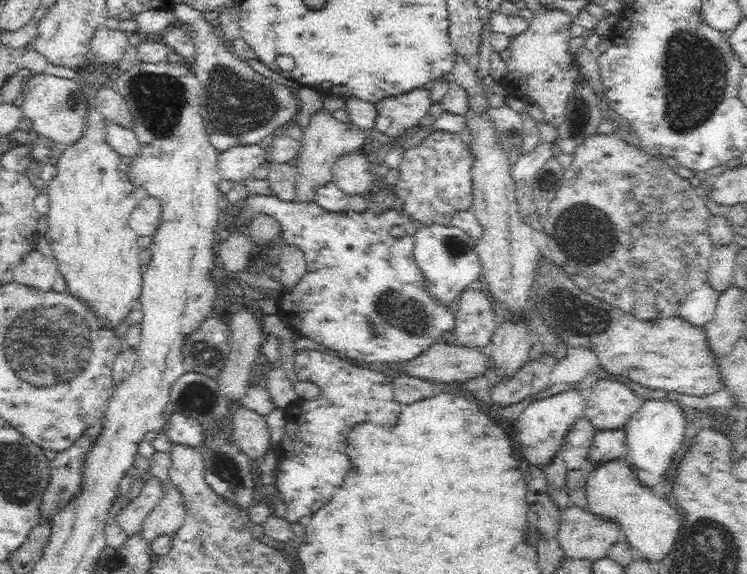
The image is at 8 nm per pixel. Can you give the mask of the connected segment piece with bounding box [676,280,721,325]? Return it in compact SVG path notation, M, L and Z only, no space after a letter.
M706 280L702 286L692 289L686 295L676 314L696 325L705 325L713 317L720 293L709 280Z

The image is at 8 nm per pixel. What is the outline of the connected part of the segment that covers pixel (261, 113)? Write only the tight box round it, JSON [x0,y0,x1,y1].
[171,4,299,153]

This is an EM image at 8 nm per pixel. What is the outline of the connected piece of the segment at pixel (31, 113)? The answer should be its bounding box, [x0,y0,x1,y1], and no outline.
[19,73,86,145]

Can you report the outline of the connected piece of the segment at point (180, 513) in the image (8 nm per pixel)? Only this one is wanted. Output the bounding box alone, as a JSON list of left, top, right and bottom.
[140,481,186,541]

